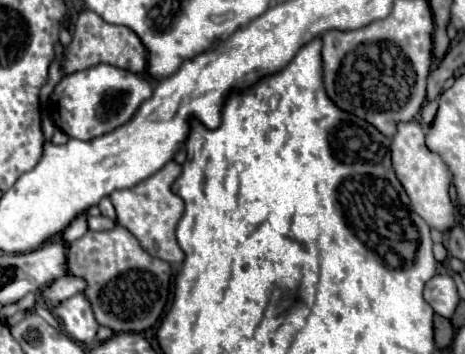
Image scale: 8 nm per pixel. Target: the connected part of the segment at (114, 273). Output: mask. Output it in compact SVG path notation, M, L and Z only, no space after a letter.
M119 224L107 232L89 230L83 238L71 242L69 272L87 280L89 288L85 294L91 300L95 318L113 332L141 332L155 326L169 302L169 262L145 252L139 240Z

